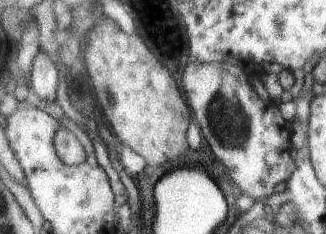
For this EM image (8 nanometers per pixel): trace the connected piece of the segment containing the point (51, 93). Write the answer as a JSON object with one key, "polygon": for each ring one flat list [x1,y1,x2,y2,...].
{"polygon":[[43,51,35,58,29,86,38,97,42,96,48,102,56,102,58,84,60,84,58,63,52,60,48,52]]}

